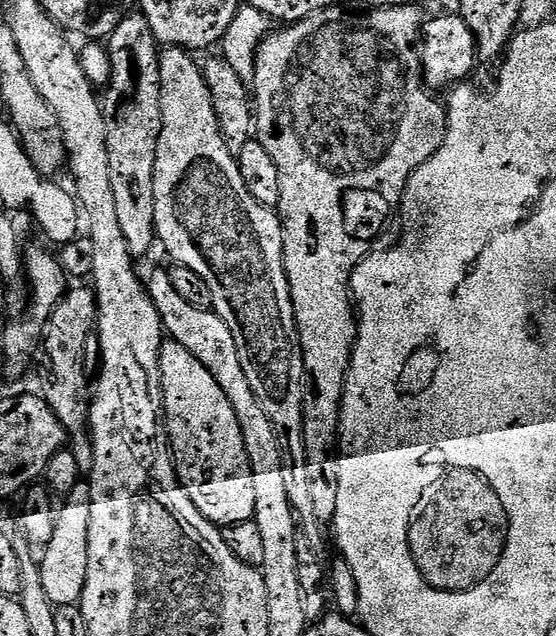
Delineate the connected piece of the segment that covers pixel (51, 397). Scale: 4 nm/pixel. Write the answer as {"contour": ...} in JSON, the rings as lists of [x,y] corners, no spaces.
{"contour":[[[85,287],[66,290],[48,317],[49,328],[43,331],[43,351],[45,347],[45,355],[49,358],[49,380],[45,383],[43,398],[65,430],[82,477],[91,475],[93,459],[93,441],[87,430],[91,391],[85,388],[85,346],[97,325],[97,296]]]}

